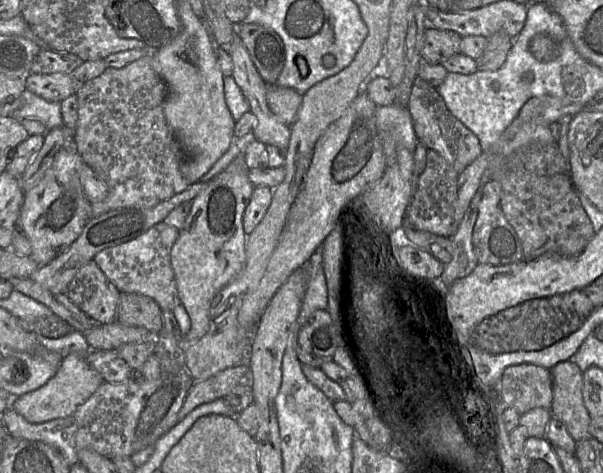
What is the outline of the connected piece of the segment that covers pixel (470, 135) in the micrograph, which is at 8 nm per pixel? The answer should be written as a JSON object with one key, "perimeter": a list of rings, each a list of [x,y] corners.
{"perimeter":[[[419,76],[414,79],[407,108],[418,141],[440,154],[459,174],[482,153],[477,136],[448,110],[437,89]]]}

